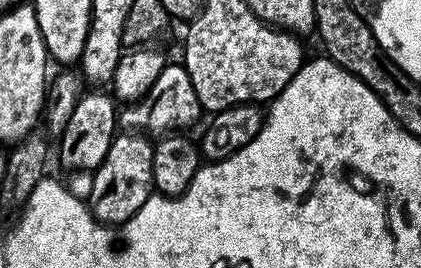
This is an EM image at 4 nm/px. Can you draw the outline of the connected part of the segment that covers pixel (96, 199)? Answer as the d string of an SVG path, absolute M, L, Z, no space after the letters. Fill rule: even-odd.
M120 132L113 138L106 158L93 173L93 191L87 198L92 217L105 226L120 226L154 193L152 184L153 143L140 132Z

